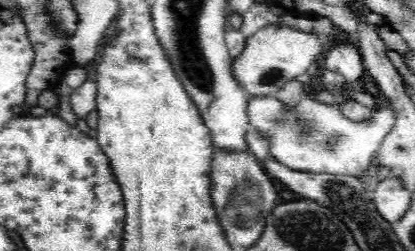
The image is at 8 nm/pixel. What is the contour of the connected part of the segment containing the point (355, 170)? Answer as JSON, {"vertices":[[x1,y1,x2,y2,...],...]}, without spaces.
{"vertices":[[315,80,306,87,305,94,298,100,298,103,290,107,283,101,279,101,277,97,248,98,246,115,248,123,252,126,251,130,256,130,259,134,268,138,270,156,283,164,283,166,288,166,301,172,312,172,313,174,329,173,360,177,366,173,367,167,371,164,375,153,380,149,383,139,393,128,395,115,392,114,392,108,381,104,373,112,373,116,369,120,355,122,341,114,339,105,331,105,315,99,312,92,317,89,318,86]]}

